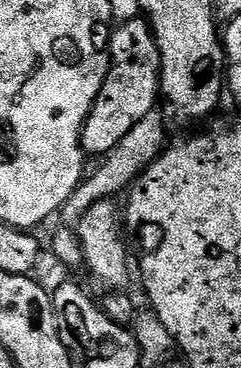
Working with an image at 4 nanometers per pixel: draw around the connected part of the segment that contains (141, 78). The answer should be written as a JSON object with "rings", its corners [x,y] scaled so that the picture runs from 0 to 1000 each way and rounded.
{"rings":[[[606,52],[519,57],[461,90],[452,111],[461,174],[444,209],[378,291],[344,345],[344,408],[365,427],[423,429],[602,321],[647,302],[660,247],[660,128]]]}

